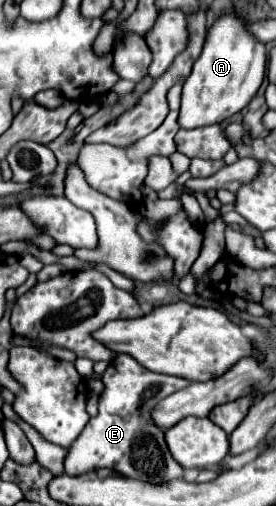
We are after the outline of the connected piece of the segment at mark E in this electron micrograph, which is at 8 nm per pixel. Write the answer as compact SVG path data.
M119 354L109 362L101 380L105 390L99 396L99 414L87 422L79 438L71 444L65 460L65 472L79 476L91 470L111 468L125 478L147 480L155 484L183 478L183 468L171 456L165 444L165 432L155 426L151 412L159 400L187 388L189 380L145 370L135 362L135 358L125 354Z

